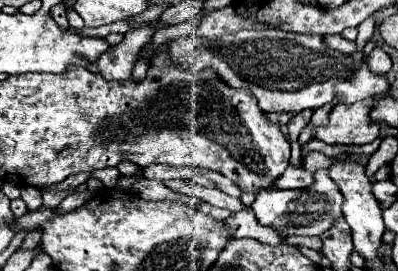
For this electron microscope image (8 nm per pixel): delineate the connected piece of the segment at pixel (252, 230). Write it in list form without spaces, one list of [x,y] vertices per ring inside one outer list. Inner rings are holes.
[[[250,208],[234,212],[226,220],[226,226],[230,228],[230,234],[236,236],[236,238],[254,238],[254,240],[258,240],[262,244],[270,244],[270,246],[284,244],[284,240],[280,238],[280,234],[276,234],[276,230],[264,228],[262,224],[256,222],[256,216],[252,214]]]

